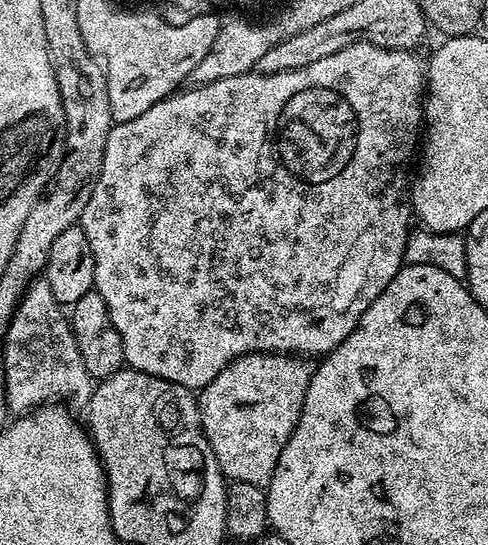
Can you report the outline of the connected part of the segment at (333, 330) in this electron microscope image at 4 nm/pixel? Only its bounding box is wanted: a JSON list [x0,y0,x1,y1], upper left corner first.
[80,44,424,390]

